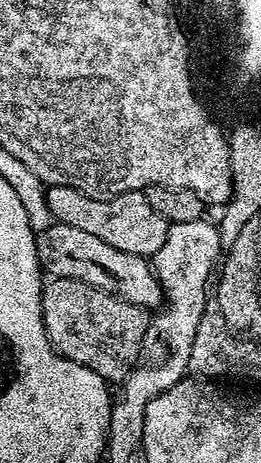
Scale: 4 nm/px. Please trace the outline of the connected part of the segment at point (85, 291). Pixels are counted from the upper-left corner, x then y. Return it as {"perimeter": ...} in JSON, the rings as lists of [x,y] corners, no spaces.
{"perimeter":[[[70,278],[49,279],[42,294],[44,329],[53,348],[67,360],[78,362],[105,382],[123,382],[141,363],[144,335],[150,332],[150,316],[137,304],[131,304],[86,282]]]}

